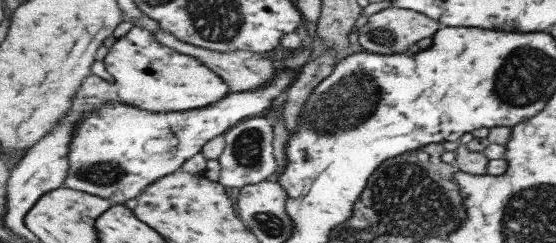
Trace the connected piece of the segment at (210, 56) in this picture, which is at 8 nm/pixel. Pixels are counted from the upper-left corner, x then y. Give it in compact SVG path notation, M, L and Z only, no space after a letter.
M162 28L156 31L155 37L163 46L171 47L174 50L182 52L182 54L190 54L194 58L198 58L200 62L204 62L206 66L211 67L212 70L216 71L216 74L220 74L220 76L226 80L228 86L230 86L231 92L260 89L262 85L274 81L274 79L276 79L276 73L278 73L277 63L268 57L264 57L264 55L259 52L254 52L252 50L222 52L201 48L200 46L195 46L194 44L179 40L179 38L176 38L176 35Z

